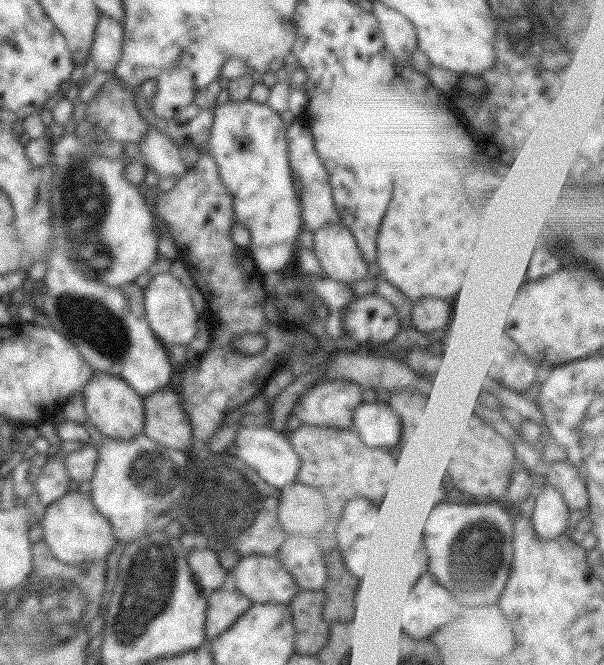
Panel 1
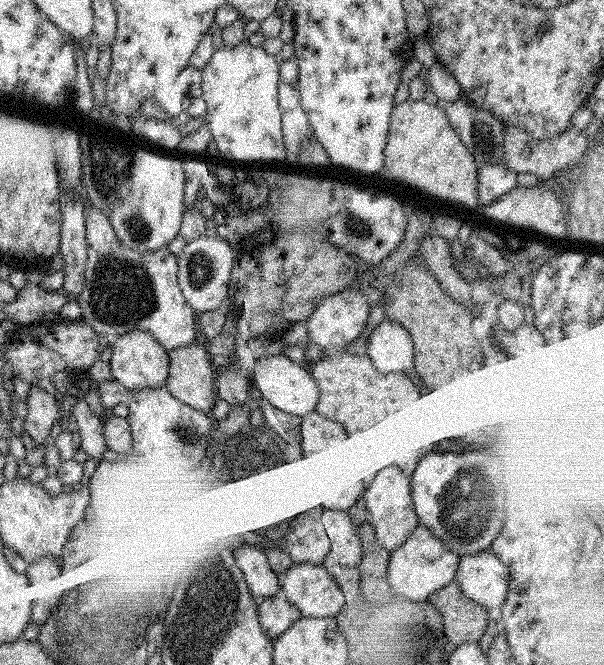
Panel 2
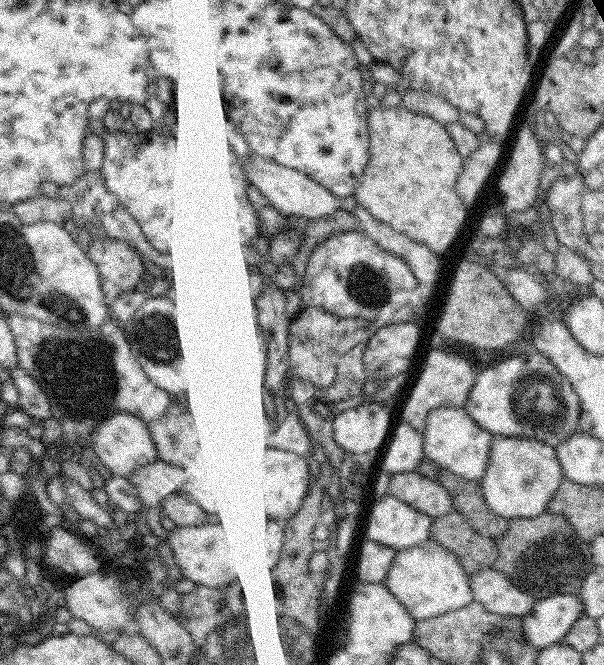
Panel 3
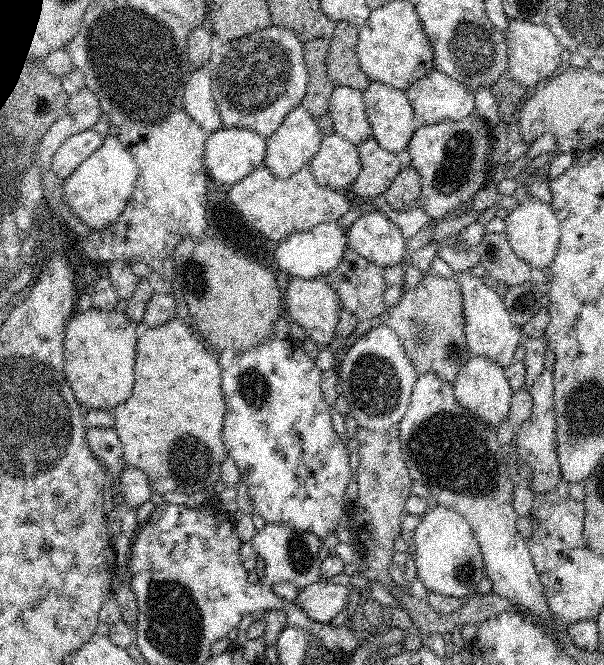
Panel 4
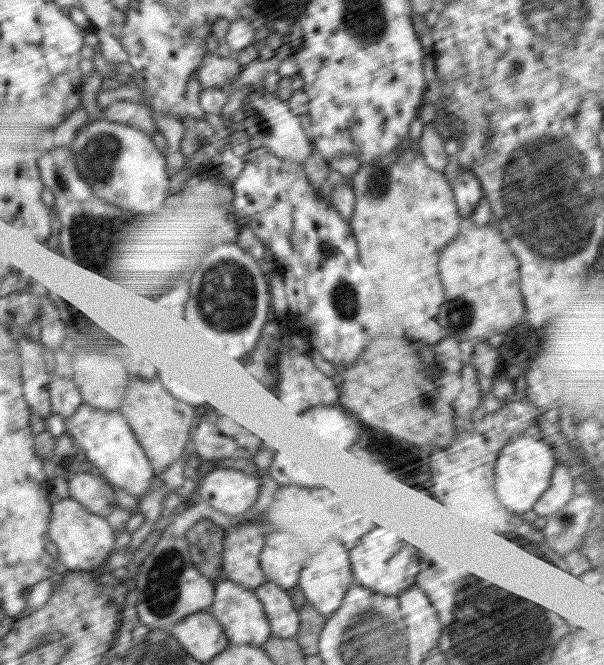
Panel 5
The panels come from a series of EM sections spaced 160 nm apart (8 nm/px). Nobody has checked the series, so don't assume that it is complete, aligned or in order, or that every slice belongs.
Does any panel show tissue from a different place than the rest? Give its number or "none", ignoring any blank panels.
none

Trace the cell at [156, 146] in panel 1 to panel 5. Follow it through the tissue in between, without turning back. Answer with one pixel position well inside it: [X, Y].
[130, 114]

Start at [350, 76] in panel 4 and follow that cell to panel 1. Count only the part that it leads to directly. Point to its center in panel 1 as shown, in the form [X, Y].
[313, 630]

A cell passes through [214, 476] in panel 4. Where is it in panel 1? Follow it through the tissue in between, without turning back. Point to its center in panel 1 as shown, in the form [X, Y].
[430, 241]

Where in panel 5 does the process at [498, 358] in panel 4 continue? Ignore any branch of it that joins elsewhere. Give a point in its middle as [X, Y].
[113, 449]

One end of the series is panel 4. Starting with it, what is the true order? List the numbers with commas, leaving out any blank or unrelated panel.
4, 5, 3, 2, 1

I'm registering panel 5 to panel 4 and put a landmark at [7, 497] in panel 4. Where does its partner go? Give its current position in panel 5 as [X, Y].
[548, 112]

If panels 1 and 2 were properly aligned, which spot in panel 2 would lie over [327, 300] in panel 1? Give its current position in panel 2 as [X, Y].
[340, 206]

